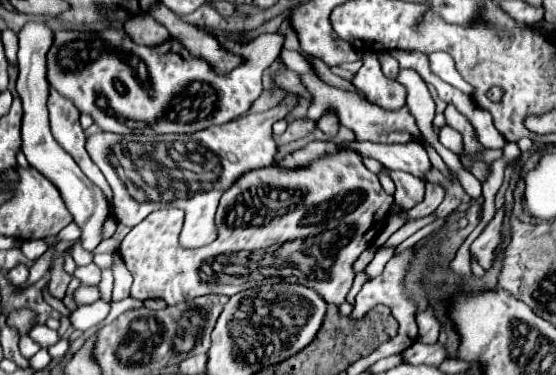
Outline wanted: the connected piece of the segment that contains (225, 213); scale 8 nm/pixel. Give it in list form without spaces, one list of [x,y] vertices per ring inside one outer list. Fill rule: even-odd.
[[[354,152],[316,160],[298,172],[284,172],[274,166],[246,172],[220,198],[216,212],[220,234],[214,244],[194,250],[182,248],[178,234],[184,212],[178,208],[162,214],[160,210],[152,212],[126,234],[120,254],[134,278],[130,296],[136,300],[164,298],[172,306],[212,292],[234,296],[264,284],[290,282],[316,290],[326,304],[340,306],[354,280],[352,262],[384,226],[392,200],[382,190],[378,176]],[[310,240],[312,246],[308,246]],[[298,242],[306,244],[304,252],[294,246]],[[256,250],[274,250],[272,266],[254,264],[250,254]],[[312,250],[318,252],[316,258],[310,256]]]

